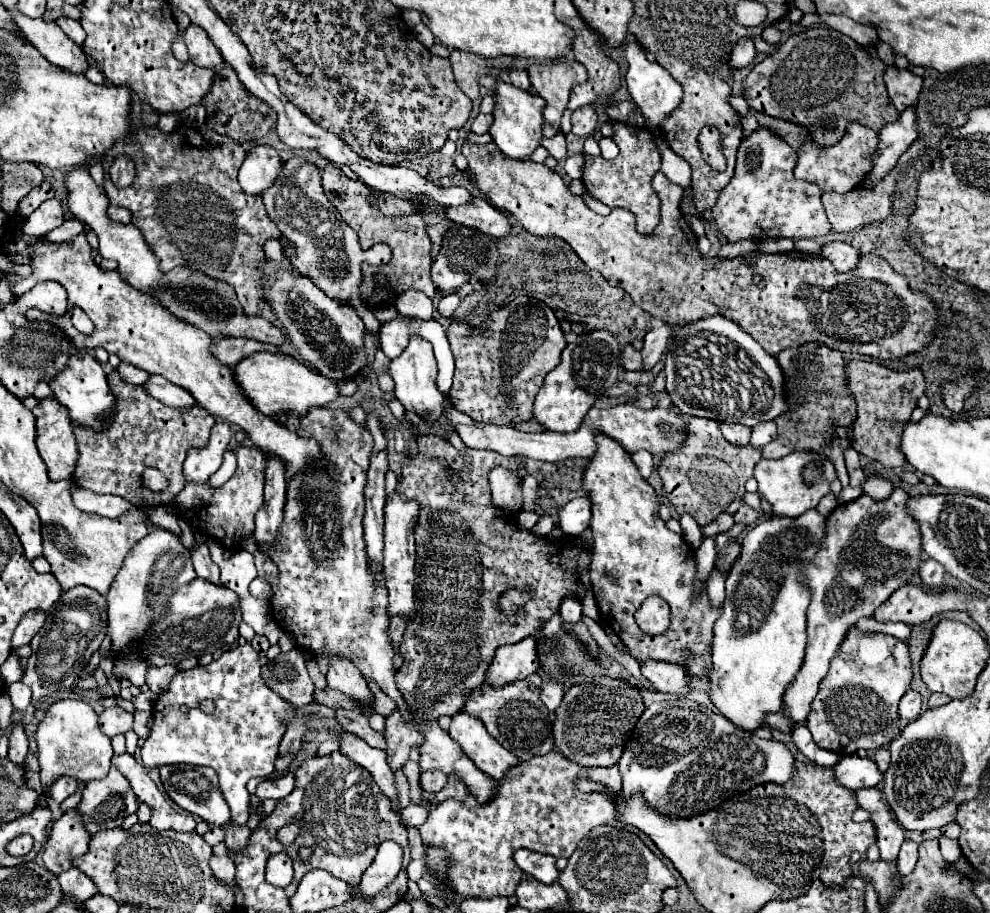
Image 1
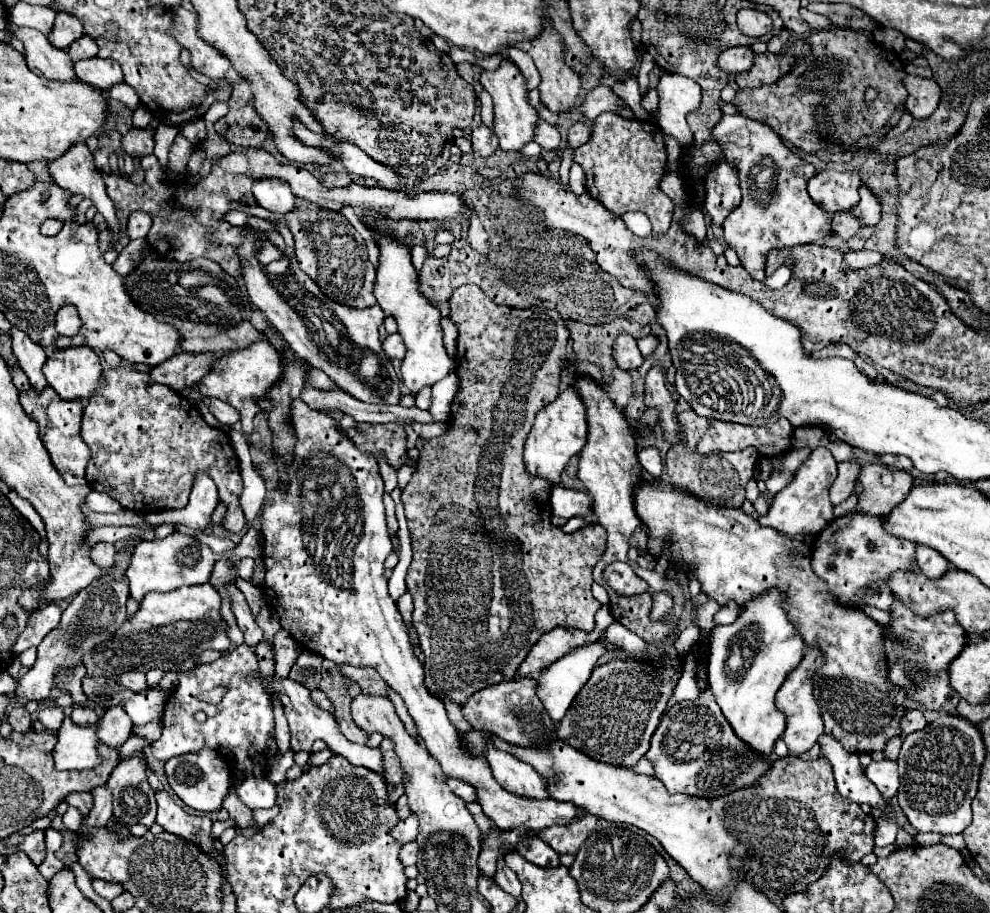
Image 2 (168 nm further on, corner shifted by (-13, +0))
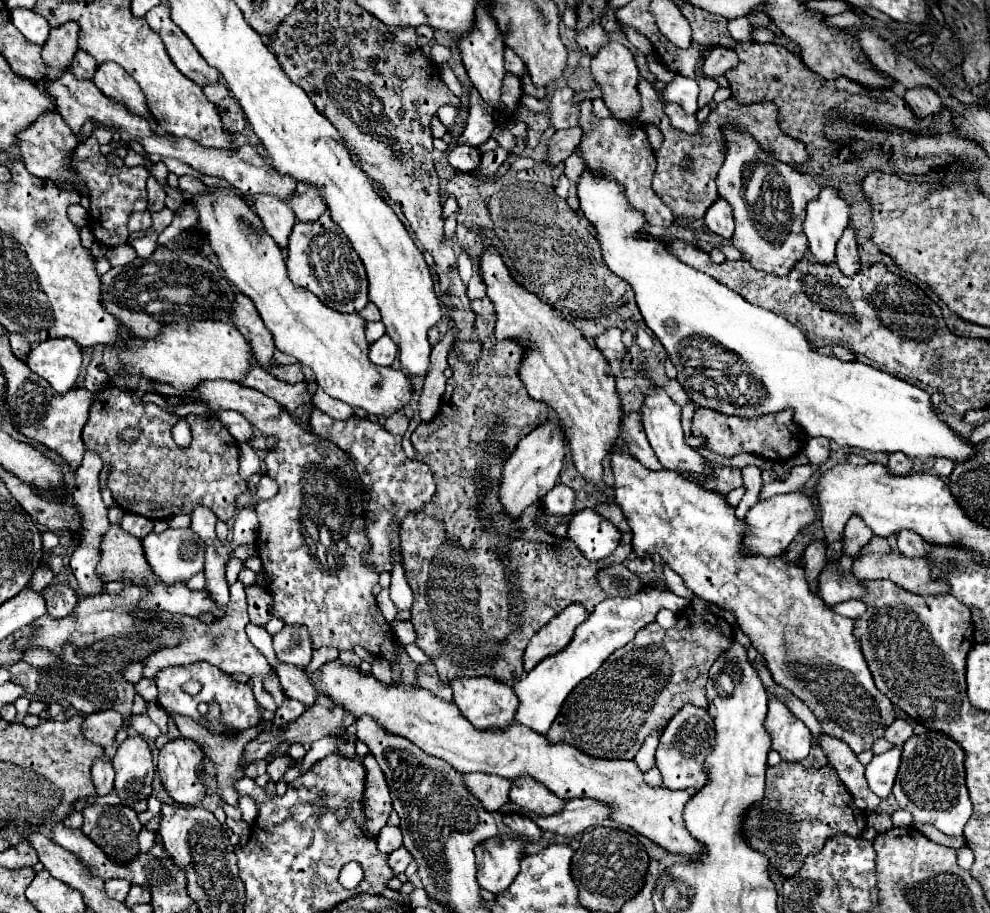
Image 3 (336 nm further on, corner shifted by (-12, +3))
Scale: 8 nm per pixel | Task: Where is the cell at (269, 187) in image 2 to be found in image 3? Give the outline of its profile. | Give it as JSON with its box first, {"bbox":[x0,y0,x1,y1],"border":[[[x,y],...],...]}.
{"bbox":[256,194,296,252],"border":[[[264,194],[256,200],[256,214],[260,216],[260,220],[264,224],[264,230],[272,236],[272,240],[276,240],[280,250],[286,252],[288,236],[296,224],[296,218],[294,218],[292,210],[288,208],[288,204],[284,200],[280,200],[278,196]]]}

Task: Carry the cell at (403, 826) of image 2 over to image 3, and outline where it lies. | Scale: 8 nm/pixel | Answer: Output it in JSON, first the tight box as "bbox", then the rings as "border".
{"bbox":[376,826,402,854],"border":[[[384,826],[376,838],[376,846],[380,848],[380,852],[390,854],[396,848],[402,846],[402,832],[398,826]]]}

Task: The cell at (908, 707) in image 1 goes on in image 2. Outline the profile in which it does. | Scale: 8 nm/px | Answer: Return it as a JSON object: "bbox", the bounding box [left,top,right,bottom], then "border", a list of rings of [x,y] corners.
{"bbox":[901,709,927,735],"border":[[[907,709],[907,713],[901,719],[901,729],[905,735],[909,735],[913,731],[921,731],[925,725],[927,725],[927,721],[923,717],[923,711],[919,711],[919,709]]]}

